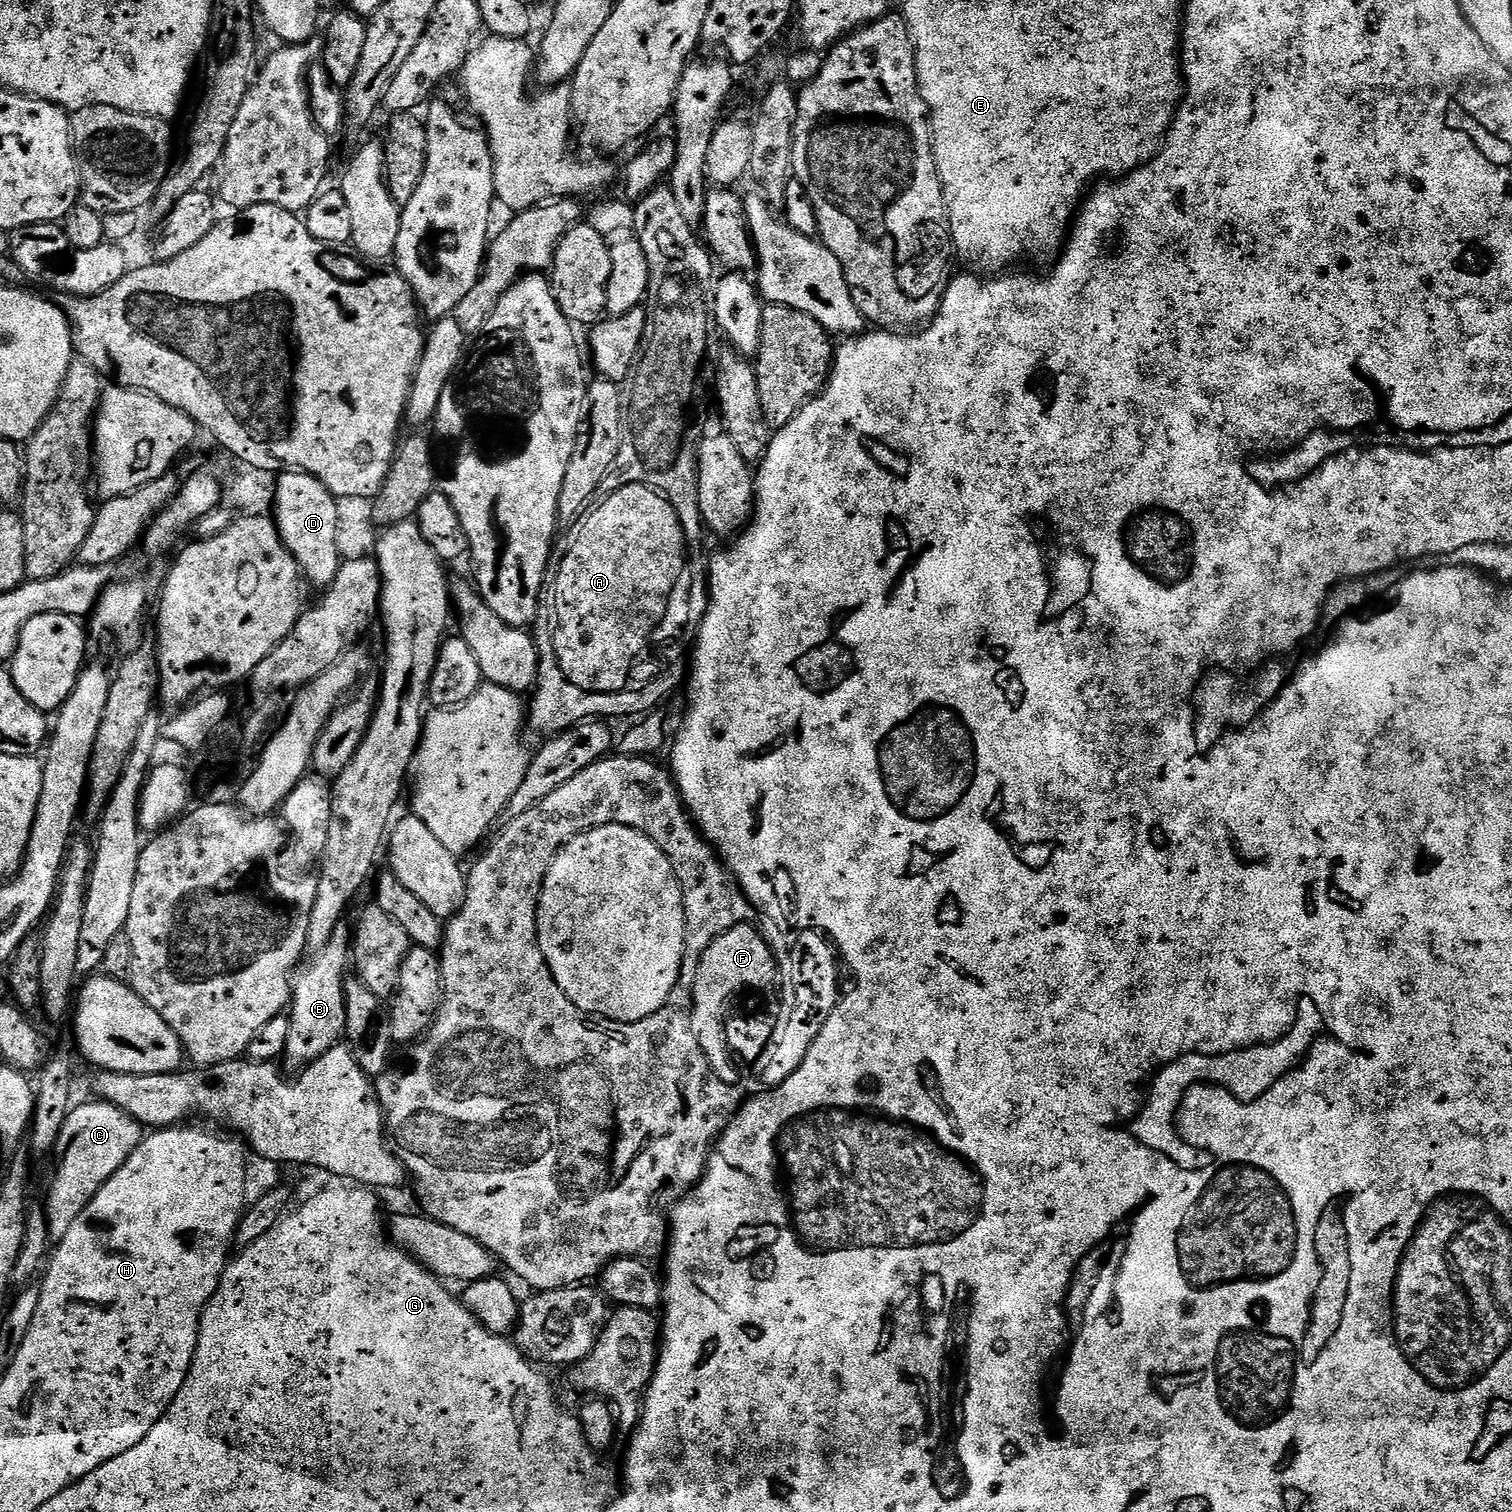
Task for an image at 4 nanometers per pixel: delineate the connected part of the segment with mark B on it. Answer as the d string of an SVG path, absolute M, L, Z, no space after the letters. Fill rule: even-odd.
M342 922L334 930L330 942L315 955L316 961L308 968L304 977L295 981L292 1002L290 1005L290 1038L286 1038L284 1056L295 1066L313 1064L322 1054L337 1047L345 1039L346 998L344 997L344 981L353 963L353 933Z

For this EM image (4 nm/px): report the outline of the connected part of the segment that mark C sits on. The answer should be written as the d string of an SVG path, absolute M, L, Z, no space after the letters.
M95 1102L96 1104L78 1103L71 1109L65 1119L63 1135L72 1136L64 1148L64 1157L60 1160L60 1169L52 1180L52 1189L48 1192L48 1230L53 1241L59 1242L74 1226L74 1222L88 1203L96 1197L98 1190L134 1154L138 1145L146 1139L145 1129L130 1114L118 1110L113 1104Z

